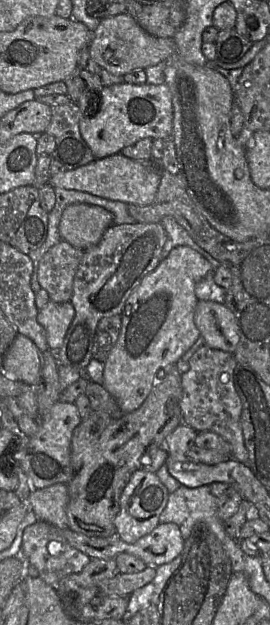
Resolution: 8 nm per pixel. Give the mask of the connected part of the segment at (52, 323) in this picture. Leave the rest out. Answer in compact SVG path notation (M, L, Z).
M50 300L39 310L37 320L46 331L49 350L56 352L62 347L74 317L75 308L71 302L57 303Z

